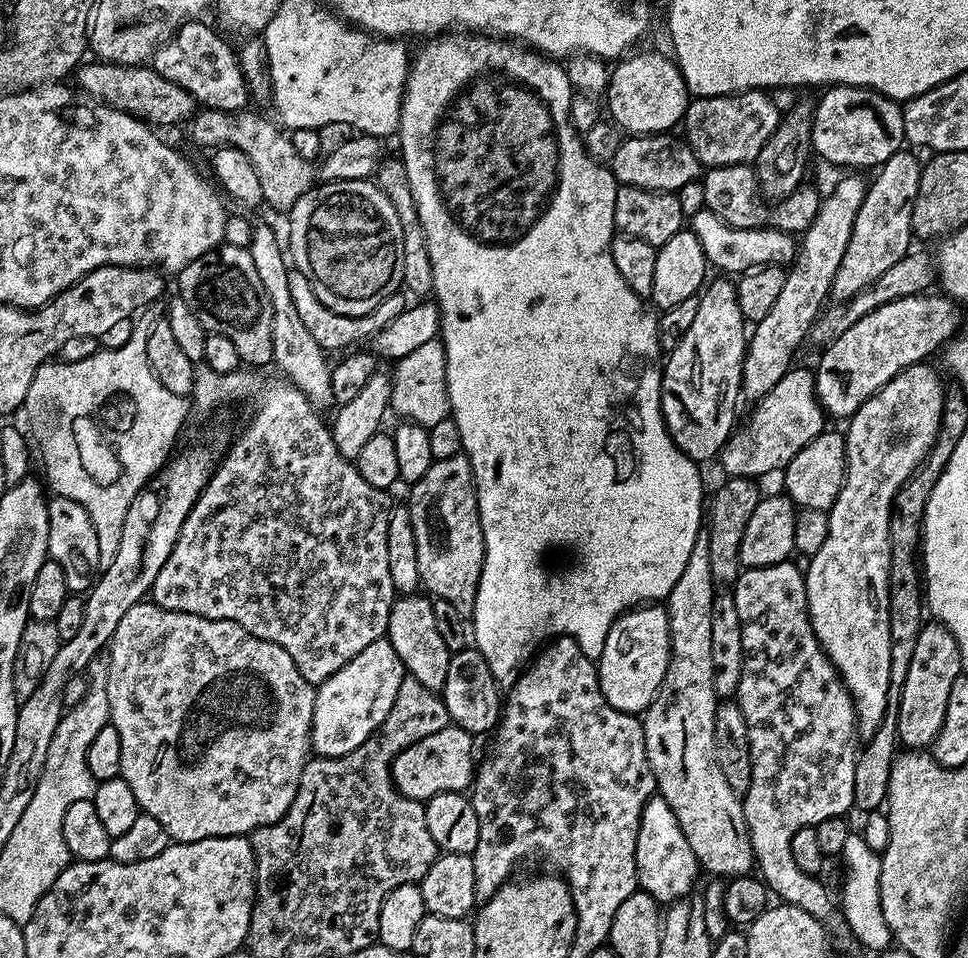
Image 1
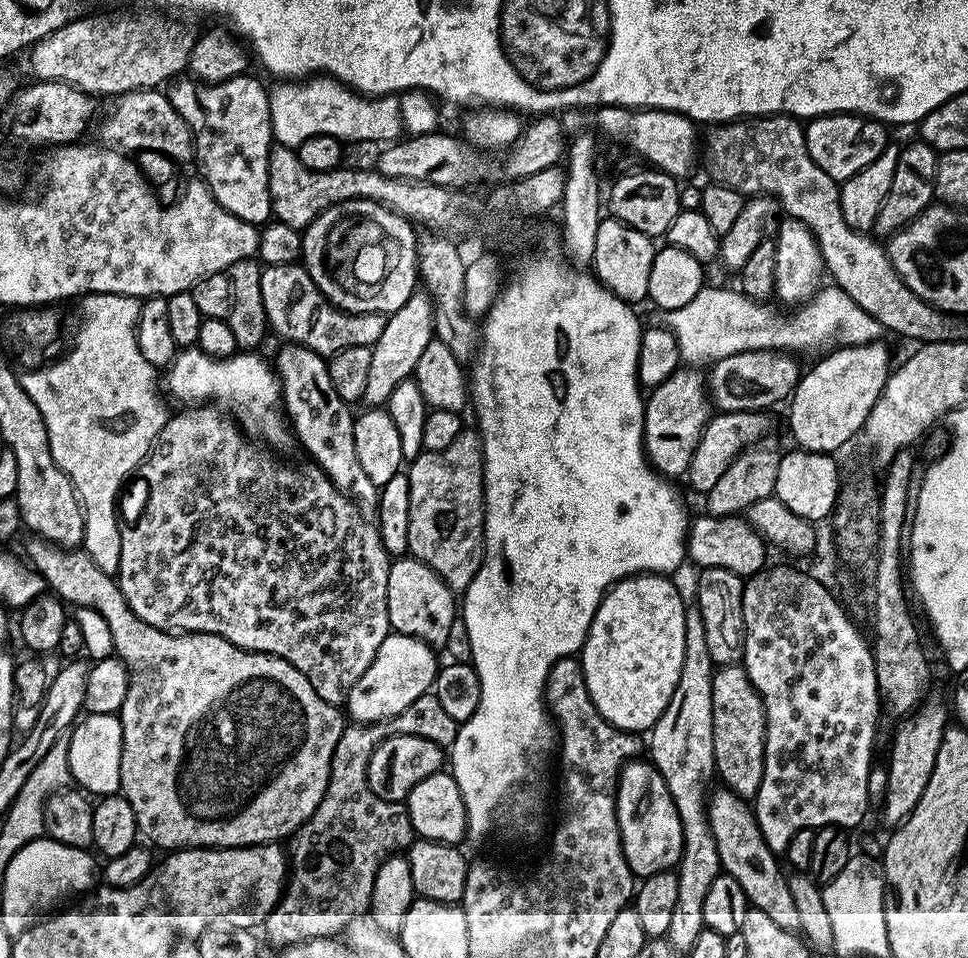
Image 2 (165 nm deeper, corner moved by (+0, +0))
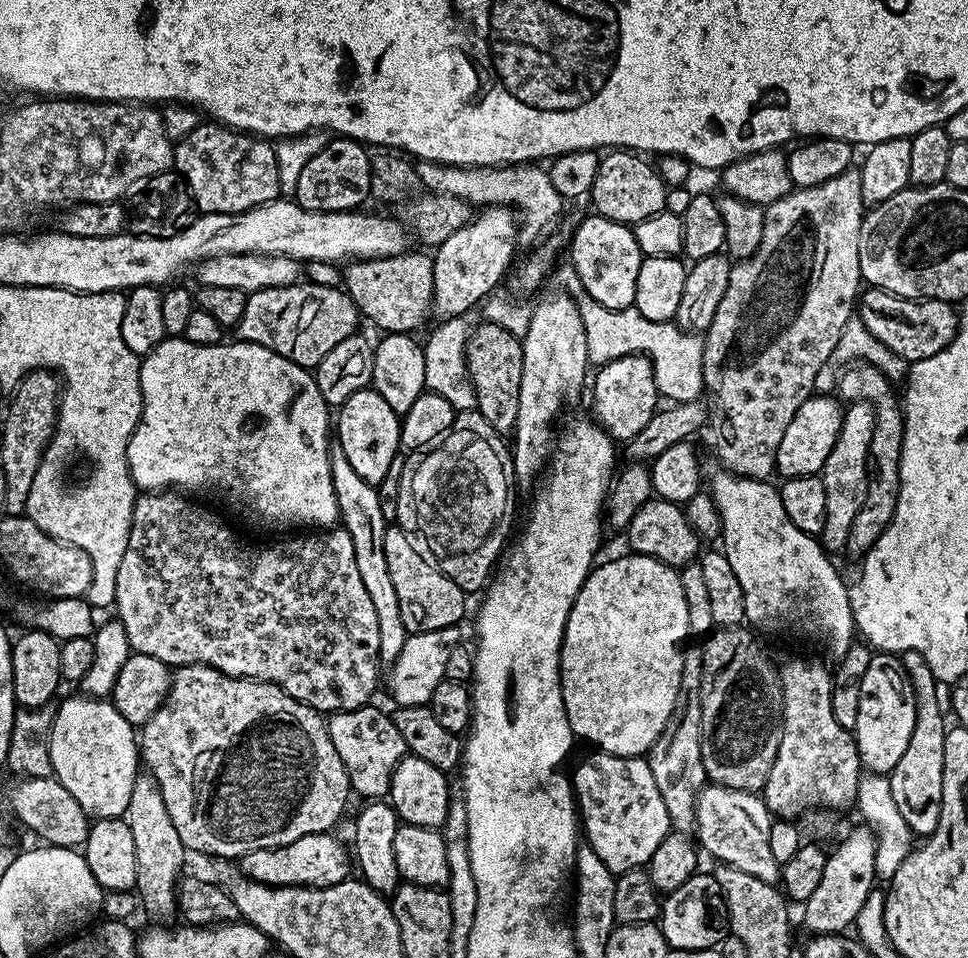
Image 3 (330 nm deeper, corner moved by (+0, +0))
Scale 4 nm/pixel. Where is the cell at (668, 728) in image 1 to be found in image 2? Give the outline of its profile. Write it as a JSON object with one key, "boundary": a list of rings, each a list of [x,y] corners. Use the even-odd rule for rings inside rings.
{"boundary":[[[727,790],[713,791],[708,805],[708,821],[710,830],[714,834],[714,842],[718,846],[718,858],[720,859],[721,869],[746,894],[751,907],[762,910],[766,918],[770,918],[782,930],[787,932],[796,932],[799,929],[798,909],[794,907],[794,898],[790,895],[790,886],[788,885],[788,876],[786,872],[780,869],[777,853],[766,846],[762,838],[760,828],[756,825],[756,817],[753,809],[748,808],[743,799],[734,792]]]}

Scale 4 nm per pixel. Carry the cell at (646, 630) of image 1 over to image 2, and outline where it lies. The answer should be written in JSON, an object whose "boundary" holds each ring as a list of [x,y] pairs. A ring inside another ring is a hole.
{"boundary":[[[664,574],[628,576],[608,589],[578,653],[586,690],[602,718],[624,732],[647,733],[678,686],[686,650],[686,603]]]}

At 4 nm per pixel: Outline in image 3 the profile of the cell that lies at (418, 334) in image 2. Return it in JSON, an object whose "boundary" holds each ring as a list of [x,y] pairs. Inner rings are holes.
{"boundary":[[[485,207],[481,214],[473,215],[466,226],[454,230],[435,249],[432,256],[434,270],[434,290],[432,291],[433,317],[443,322],[456,316],[471,313],[472,307],[479,305],[497,291],[504,271],[512,264],[516,252],[516,222],[511,207]]]}

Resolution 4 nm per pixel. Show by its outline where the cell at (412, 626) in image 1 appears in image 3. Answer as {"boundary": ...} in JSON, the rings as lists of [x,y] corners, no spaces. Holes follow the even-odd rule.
{"boundary":[[[385,527],[386,562],[390,566],[390,579],[393,580],[394,590],[398,594],[398,610],[402,610],[402,622],[406,630],[409,634],[415,634],[459,625],[459,620],[464,616],[465,592],[453,580],[446,578],[446,574],[442,574],[435,563],[408,540],[411,540],[409,533],[403,528]]]}

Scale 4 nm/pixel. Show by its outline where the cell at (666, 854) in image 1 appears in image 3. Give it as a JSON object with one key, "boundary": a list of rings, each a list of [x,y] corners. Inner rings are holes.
{"boundary":[[[599,750],[591,753],[580,765],[574,768],[574,796],[578,801],[578,816],[582,821],[582,832],[588,835],[587,845],[595,850],[598,858],[614,874],[631,868],[644,868],[648,860],[658,850],[662,838],[670,831],[666,802],[658,794],[658,785],[654,783],[654,774],[650,774],[647,759],[639,756],[615,756]]]}

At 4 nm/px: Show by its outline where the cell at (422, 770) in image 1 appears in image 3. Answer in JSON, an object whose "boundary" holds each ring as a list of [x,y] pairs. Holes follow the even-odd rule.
{"boundary":[[[365,706],[334,712],[327,717],[330,742],[334,742],[334,750],[338,750],[338,758],[342,758],[342,766],[346,766],[348,782],[353,793],[368,796],[369,801],[376,802],[389,795],[392,787],[392,775],[398,762],[408,752],[406,742],[394,726],[391,715],[380,708]]]}

